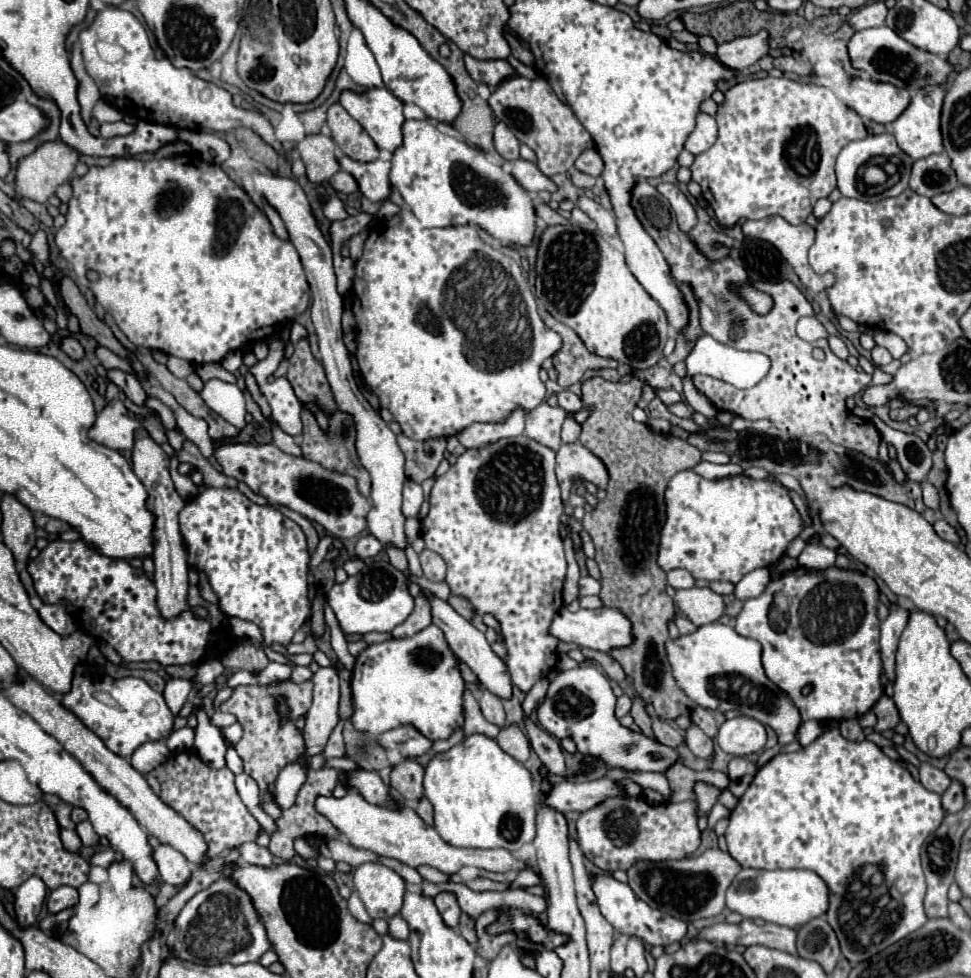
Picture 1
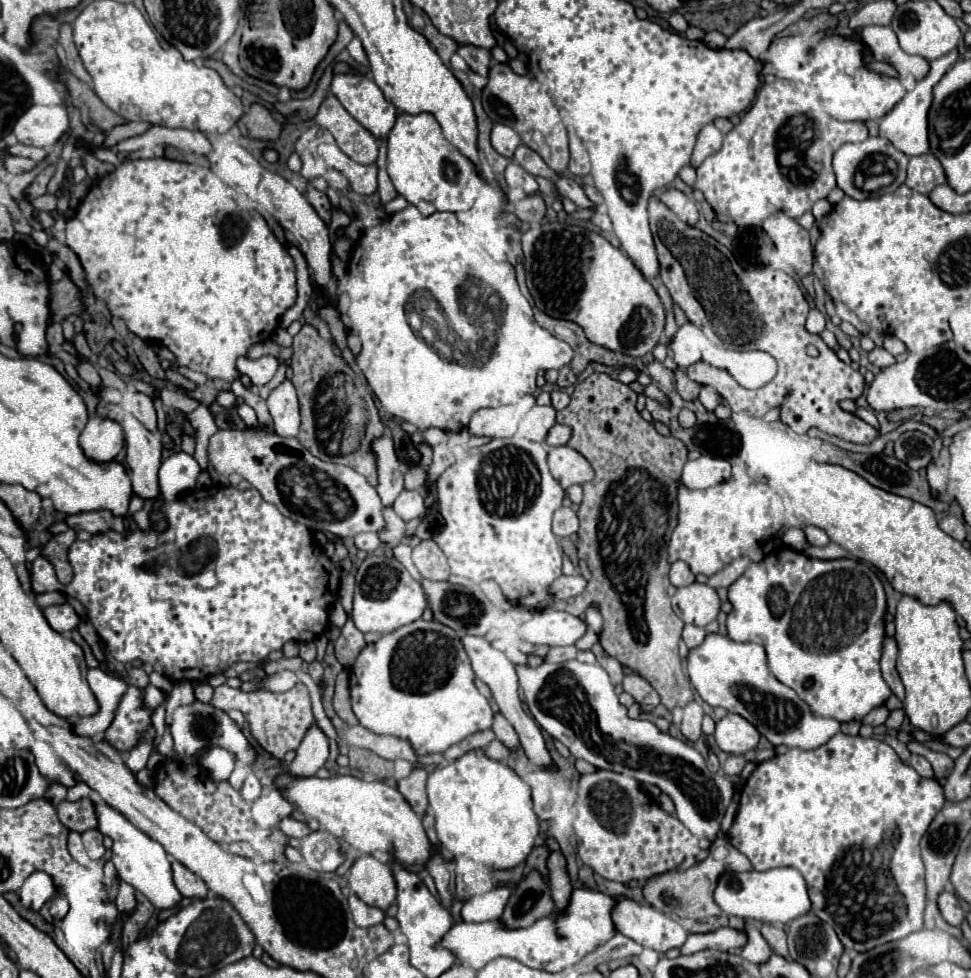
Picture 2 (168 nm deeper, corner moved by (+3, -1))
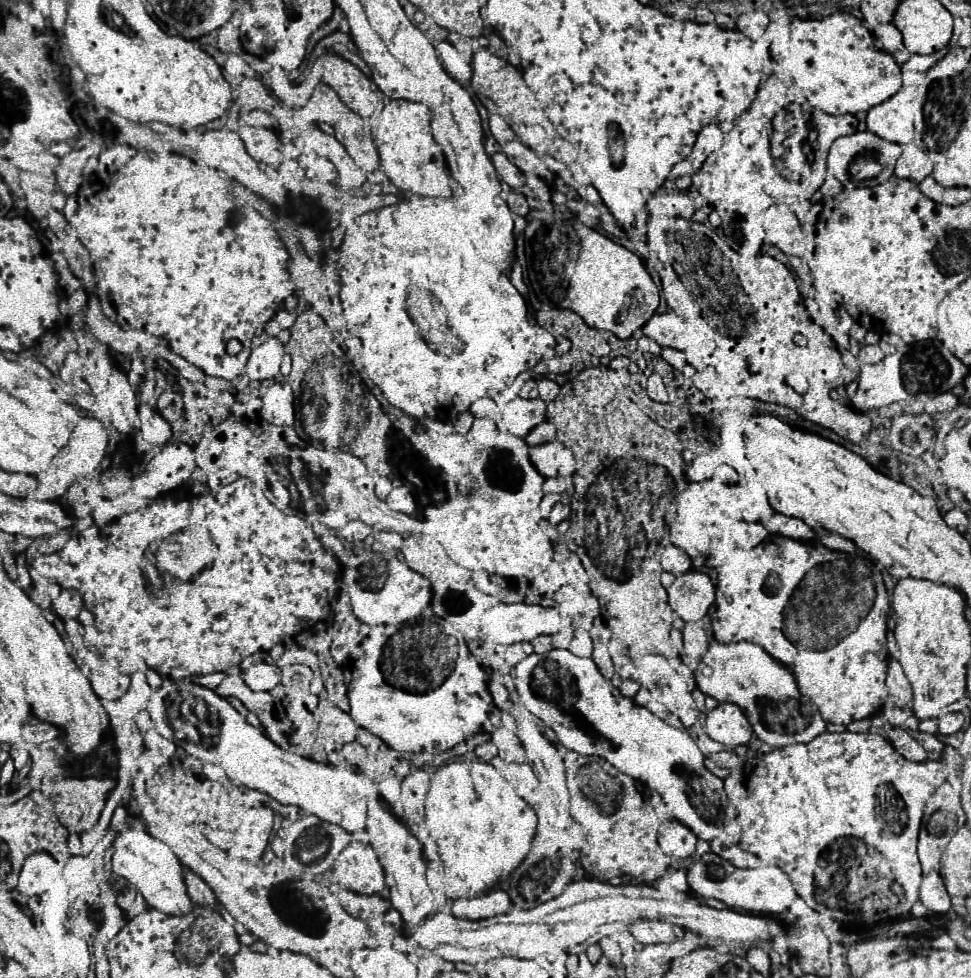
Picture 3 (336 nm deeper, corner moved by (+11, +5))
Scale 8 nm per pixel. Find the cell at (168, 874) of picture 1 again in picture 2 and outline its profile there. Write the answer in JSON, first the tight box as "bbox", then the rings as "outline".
{"bbox":[172,861,208,899],"outline":[[[172,861],[172,875],[174,875],[174,885],[184,897],[198,897],[204,899],[208,895],[206,883],[196,877],[192,871],[188,871],[182,863]]]}

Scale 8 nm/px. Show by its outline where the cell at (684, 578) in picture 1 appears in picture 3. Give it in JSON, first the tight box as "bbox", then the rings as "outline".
{"bbox":[662,545,692,577],"outline":[[[668,545],[662,553],[662,569],[674,577],[684,575],[692,569],[692,559],[676,545]]]}

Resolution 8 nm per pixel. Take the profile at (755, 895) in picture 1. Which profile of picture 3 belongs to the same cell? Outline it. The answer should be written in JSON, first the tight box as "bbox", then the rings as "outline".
{"bbox":[688,851,796,915],"outline":[[[710,851],[692,861],[692,865],[688,867],[688,883],[690,889],[694,889],[704,899],[718,899],[728,907],[736,907],[756,915],[780,915],[796,899],[788,875],[784,875],[784,871],[780,871],[778,867],[760,865],[756,869],[738,869]]]}

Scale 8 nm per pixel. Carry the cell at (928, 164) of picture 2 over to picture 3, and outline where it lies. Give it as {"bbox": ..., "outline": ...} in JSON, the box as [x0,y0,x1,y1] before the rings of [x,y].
{"bbox":[896,147,932,183],"outline":[[[908,147],[902,157],[898,159],[896,165],[896,175],[900,179],[910,179],[914,183],[922,181],[926,175],[932,173],[932,163],[926,159],[926,155],[916,149],[916,147]]]}

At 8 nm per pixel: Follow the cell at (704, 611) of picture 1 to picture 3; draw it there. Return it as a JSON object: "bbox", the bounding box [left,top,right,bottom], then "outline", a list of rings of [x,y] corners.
{"bbox":[668,571,714,625],"outline":[[[688,571],[676,577],[668,589],[668,603],[686,625],[698,623],[714,603],[710,577],[702,571]]]}

